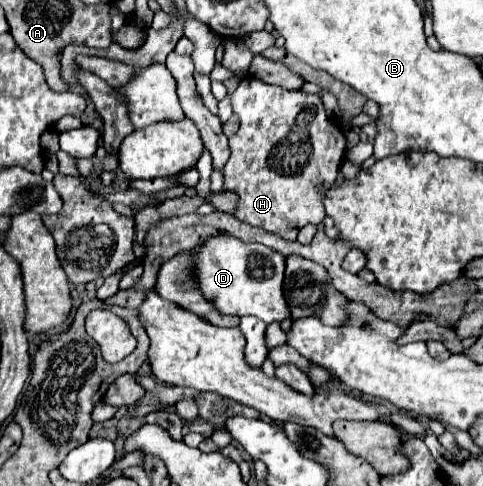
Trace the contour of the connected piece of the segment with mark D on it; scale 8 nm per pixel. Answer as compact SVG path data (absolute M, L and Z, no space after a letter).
M218 234L196 248L196 266L196 282L200 284L200 290L216 304L220 312L234 316L256 316L266 324L292 320L282 292L286 268L286 258L282 254L272 252L262 244L244 244L234 236Z

